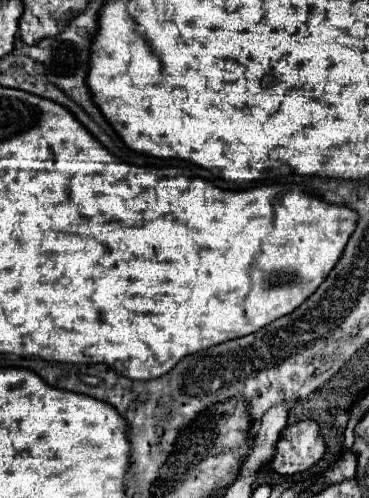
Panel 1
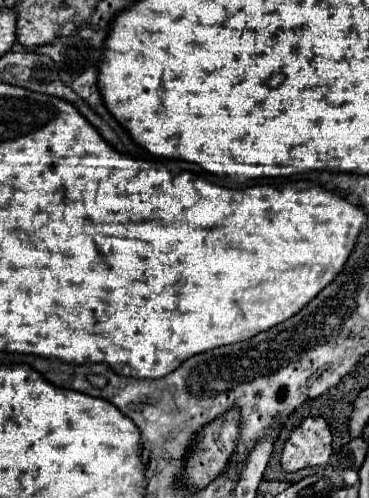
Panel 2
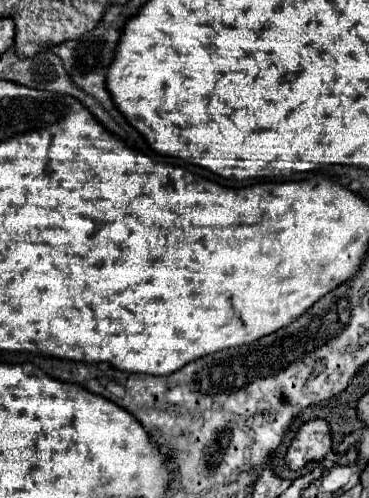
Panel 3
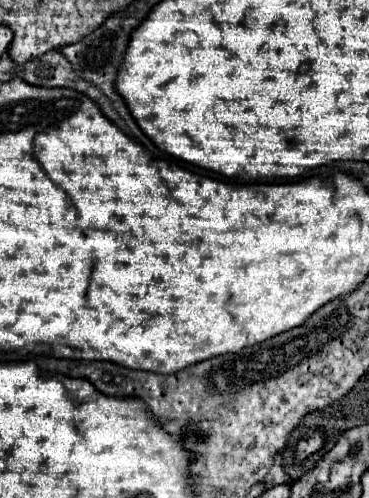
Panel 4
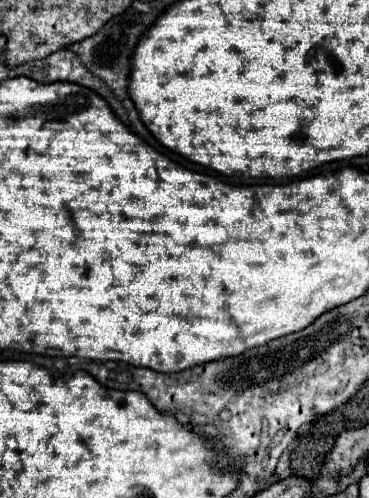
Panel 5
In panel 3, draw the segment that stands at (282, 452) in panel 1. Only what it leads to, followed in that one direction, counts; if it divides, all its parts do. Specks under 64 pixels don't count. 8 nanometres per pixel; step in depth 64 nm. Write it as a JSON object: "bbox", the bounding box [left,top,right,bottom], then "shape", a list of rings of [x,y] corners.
{"bbox":[286,420,338,470],"shape":[[[326,420],[306,422],[288,446],[286,464],[290,470],[300,470],[312,460],[322,464],[322,468],[332,468],[338,460],[338,456],[332,452],[332,436]]]}

